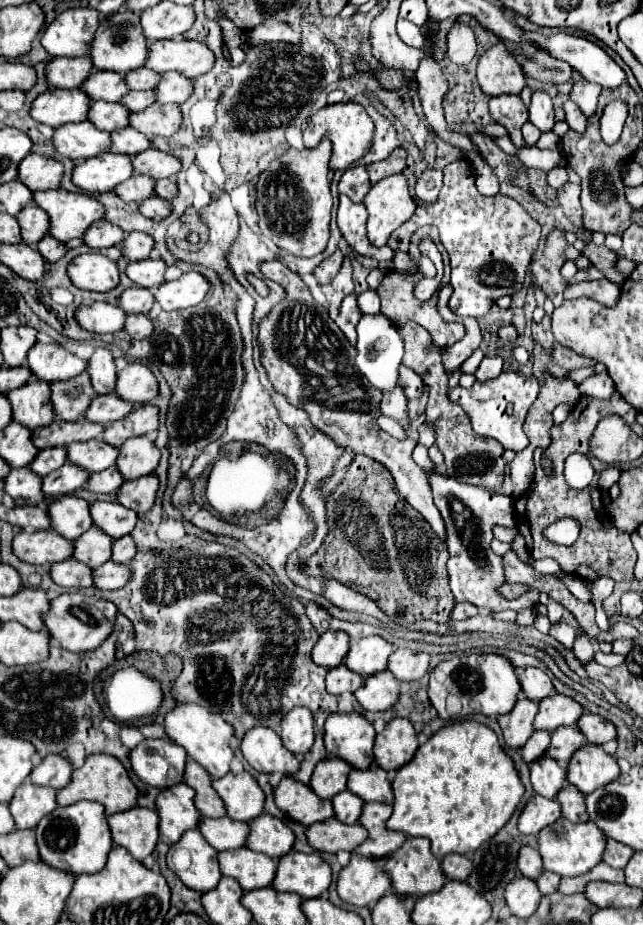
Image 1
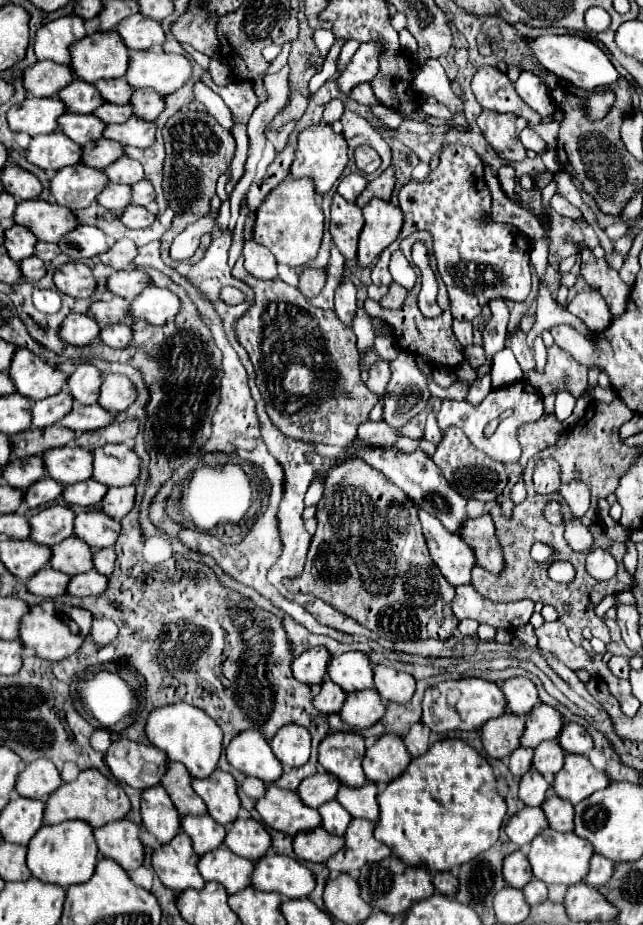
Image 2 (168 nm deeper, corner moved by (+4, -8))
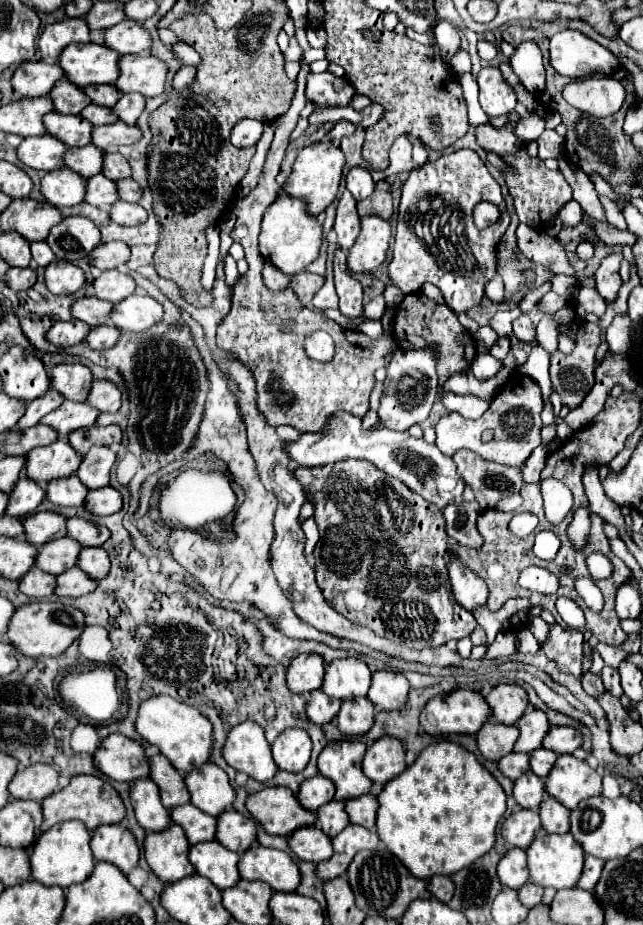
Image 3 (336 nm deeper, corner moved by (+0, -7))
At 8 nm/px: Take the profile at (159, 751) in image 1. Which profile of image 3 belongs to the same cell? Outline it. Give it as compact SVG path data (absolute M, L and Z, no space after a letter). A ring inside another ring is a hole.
M122 734L106 736L96 748L92 760L94 768L110 780L132 782L136 778L148 776L148 764L144 764L144 748Z

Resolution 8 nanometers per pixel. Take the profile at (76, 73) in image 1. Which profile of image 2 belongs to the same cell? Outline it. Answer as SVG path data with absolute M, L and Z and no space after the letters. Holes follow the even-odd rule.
M38 61L32 69L24 69L24 87L36 97L54 97L74 81L70 65L58 65L52 61Z

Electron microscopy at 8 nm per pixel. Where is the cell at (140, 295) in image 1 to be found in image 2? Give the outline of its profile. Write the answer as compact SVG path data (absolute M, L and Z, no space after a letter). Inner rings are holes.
M114 297L110 301L98 301L98 303L92 303L90 311L92 317L104 327L104 325L110 325L110 323L120 323L128 317L128 309L130 309L130 303L122 297Z

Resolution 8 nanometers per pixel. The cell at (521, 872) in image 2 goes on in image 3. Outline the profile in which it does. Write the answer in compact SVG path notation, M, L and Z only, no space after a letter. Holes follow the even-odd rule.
M510 848L502 856L496 872L498 872L498 878L500 878L500 884L502 886L512 888L512 890L518 890L528 880L528 866L526 866L524 850Z

